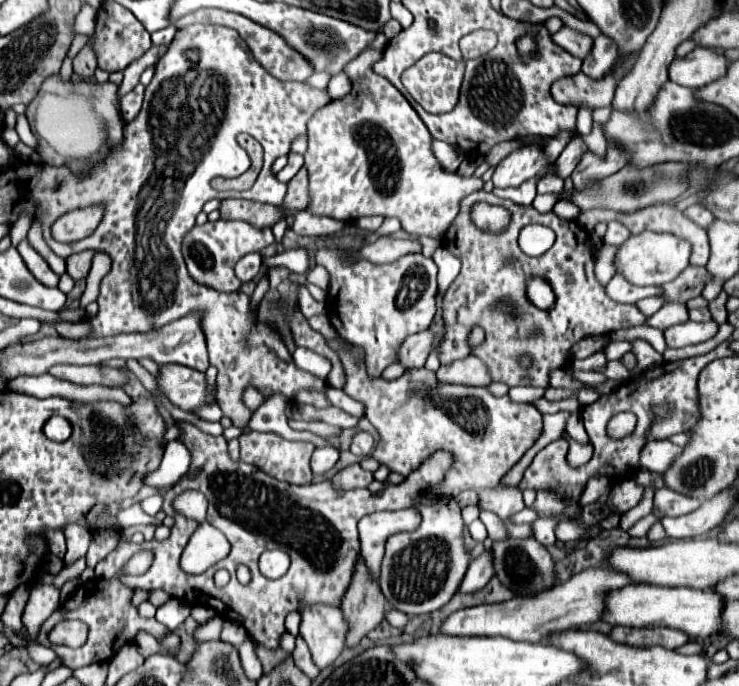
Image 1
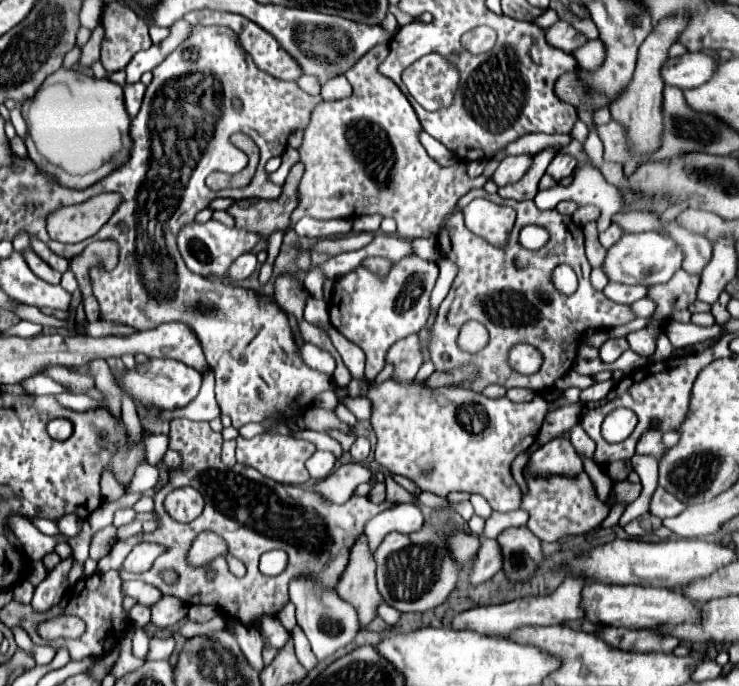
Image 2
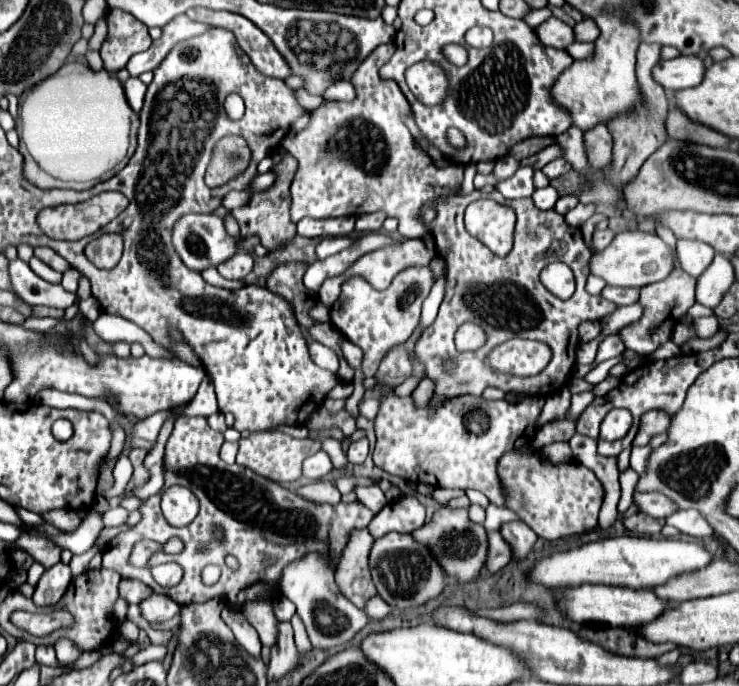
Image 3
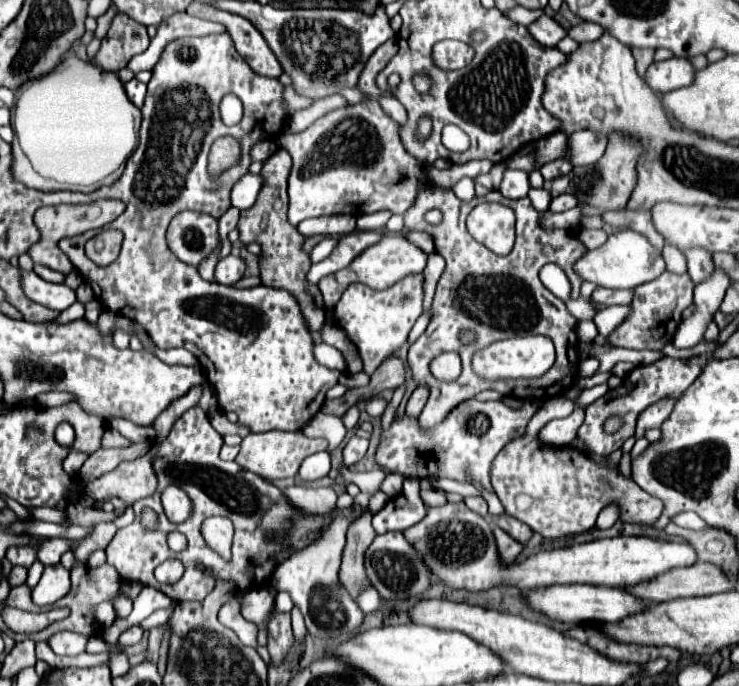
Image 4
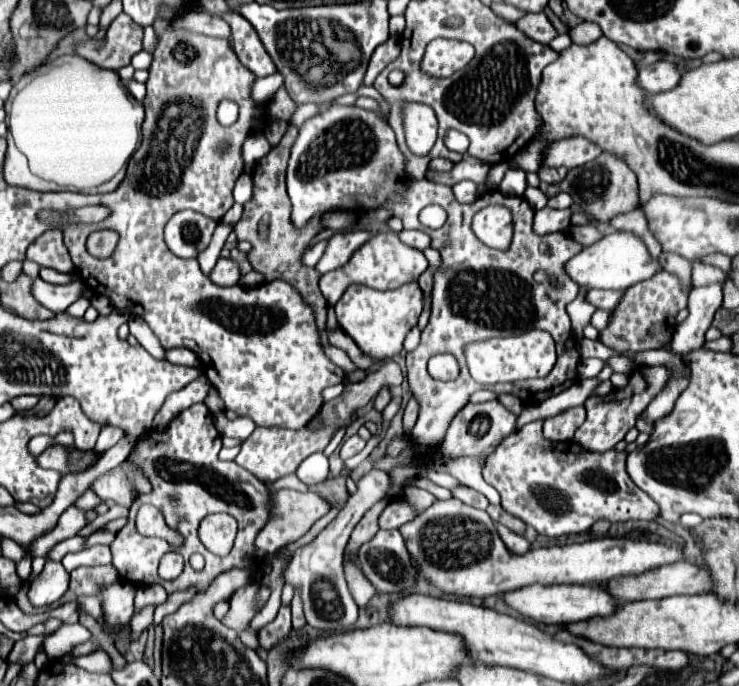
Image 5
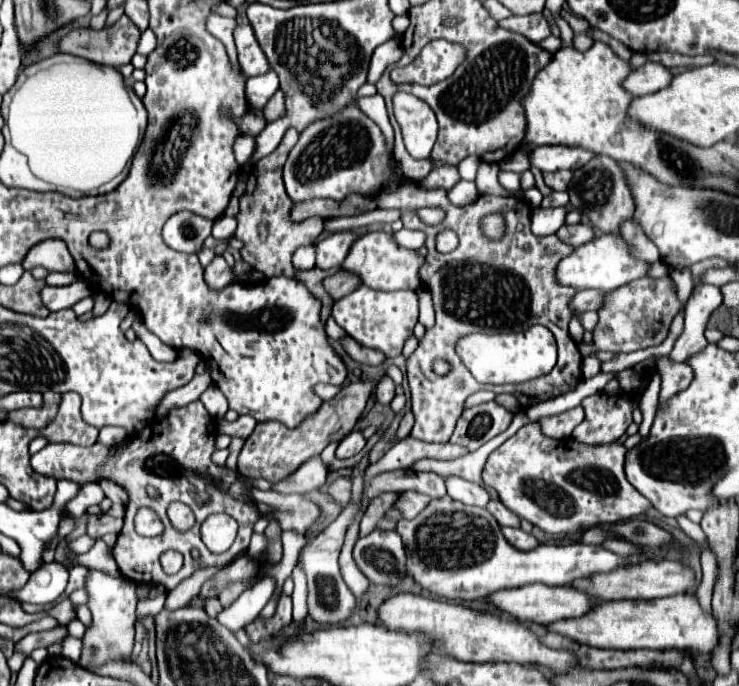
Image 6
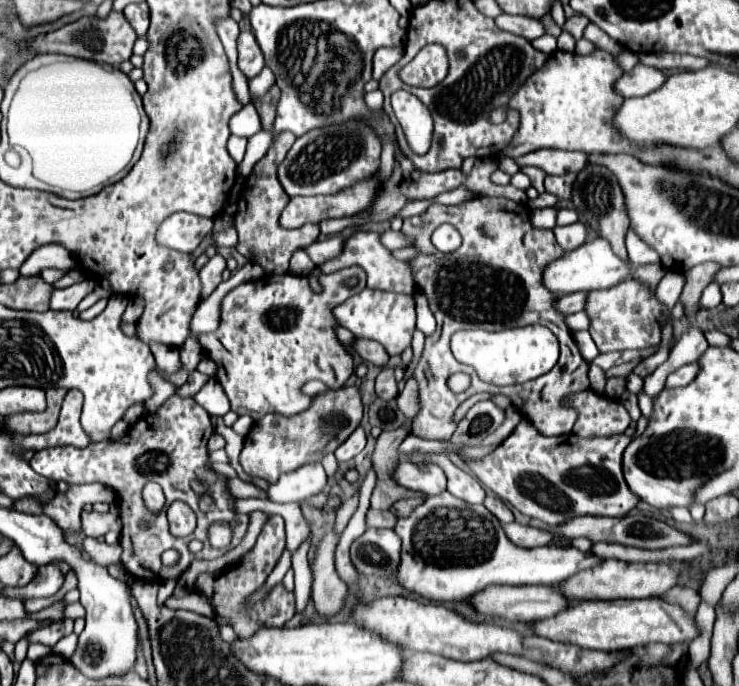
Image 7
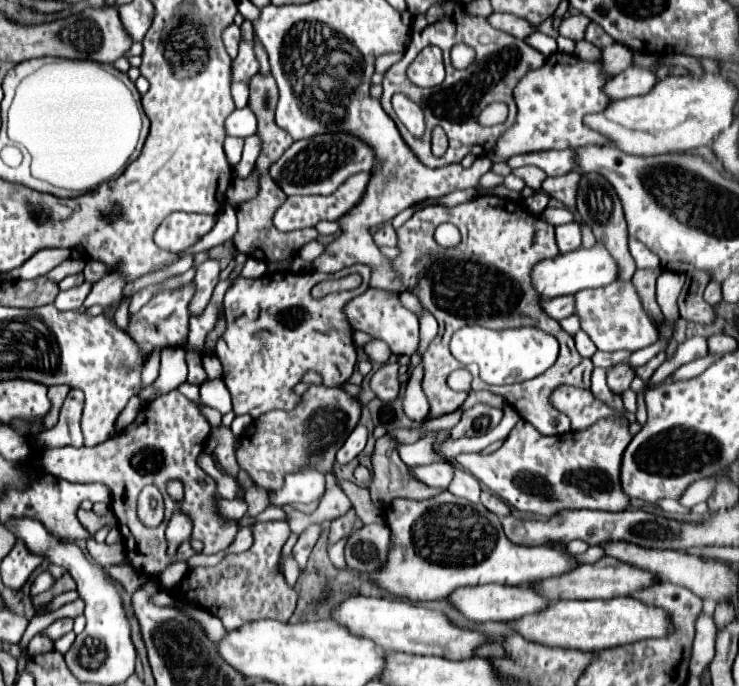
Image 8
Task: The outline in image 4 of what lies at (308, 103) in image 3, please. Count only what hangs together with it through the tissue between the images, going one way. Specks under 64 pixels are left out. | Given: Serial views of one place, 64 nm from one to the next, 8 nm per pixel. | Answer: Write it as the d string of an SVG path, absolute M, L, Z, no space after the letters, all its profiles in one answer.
M288 86L284 90L284 100L286 100L286 107L288 109L303 109L314 104L312 98L304 98L302 94L296 94L296 90L292 86Z

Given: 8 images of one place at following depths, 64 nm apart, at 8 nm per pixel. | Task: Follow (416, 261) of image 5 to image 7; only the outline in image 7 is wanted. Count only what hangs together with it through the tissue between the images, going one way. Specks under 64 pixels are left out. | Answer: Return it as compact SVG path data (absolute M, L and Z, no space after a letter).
M362 229L356 230L346 240L342 254L338 258L334 258L332 262L326 262L324 266L320 266L320 270L324 274L330 274L330 272L336 272L336 270L348 268L348 266L360 266L366 272L368 288L402 292L402 294L414 294L414 290L416 290L416 282L414 282L414 276L412 276L412 262L410 260L396 260L392 256L392 252L382 245L379 233L363 231Z

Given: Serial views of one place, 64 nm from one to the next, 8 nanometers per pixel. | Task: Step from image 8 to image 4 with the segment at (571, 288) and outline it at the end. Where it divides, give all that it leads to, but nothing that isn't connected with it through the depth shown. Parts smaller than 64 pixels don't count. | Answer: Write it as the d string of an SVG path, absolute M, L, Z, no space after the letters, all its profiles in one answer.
M620 230L610 234L608 242L596 250L588 250L578 262L576 272L582 280L590 280L604 288L636 288L644 282L650 282L666 272L666 262L662 258L662 250L656 250L644 234L634 230Z

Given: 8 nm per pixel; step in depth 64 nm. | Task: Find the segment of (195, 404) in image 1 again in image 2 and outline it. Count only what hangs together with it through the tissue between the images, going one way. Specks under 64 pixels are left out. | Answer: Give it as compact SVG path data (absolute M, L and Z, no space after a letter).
M150 360L148 364L138 364L136 370L130 370L124 374L124 388L130 394L132 400L136 400L142 408L162 408L162 410L176 410L188 406L200 392L203 375L188 368L182 362L174 360Z

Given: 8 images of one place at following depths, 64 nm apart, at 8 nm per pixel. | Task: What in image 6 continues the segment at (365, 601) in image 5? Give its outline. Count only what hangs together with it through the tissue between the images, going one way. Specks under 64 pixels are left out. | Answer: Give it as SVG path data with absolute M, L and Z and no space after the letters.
M362 514L358 516L358 520L348 528L346 532L346 542L342 546L342 552L340 552L340 570L342 570L342 578L346 582L346 586L350 588L350 592L356 596L356 598L362 598L368 588L370 588L370 582L364 578L364 574L358 570L354 558L352 558L352 546L356 544L356 538L358 538L358 522L360 522Z

